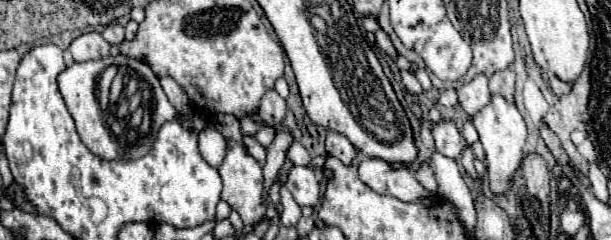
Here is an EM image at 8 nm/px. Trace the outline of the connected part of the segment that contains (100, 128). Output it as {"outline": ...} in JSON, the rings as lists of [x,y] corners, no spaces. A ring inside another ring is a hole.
{"outline":[[[105,57],[101,61],[85,61],[85,63],[73,63],[71,67],[67,67],[59,77],[57,77],[57,83],[59,83],[59,91],[63,95],[63,101],[69,109],[69,113],[73,115],[75,119],[75,125],[77,125],[77,133],[81,137],[81,141],[87,145],[87,149],[91,153],[95,153],[97,157],[101,159],[119,159],[119,143],[117,139],[113,137],[111,129],[105,125],[103,117],[101,117],[101,109],[99,109],[99,101],[97,101],[97,79],[99,75],[109,67],[113,65],[113,57]]]}

